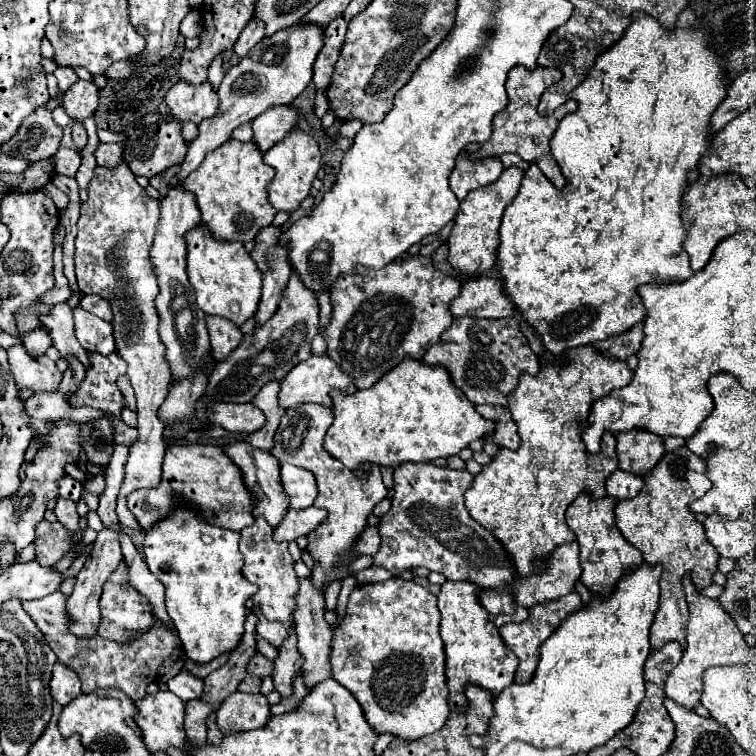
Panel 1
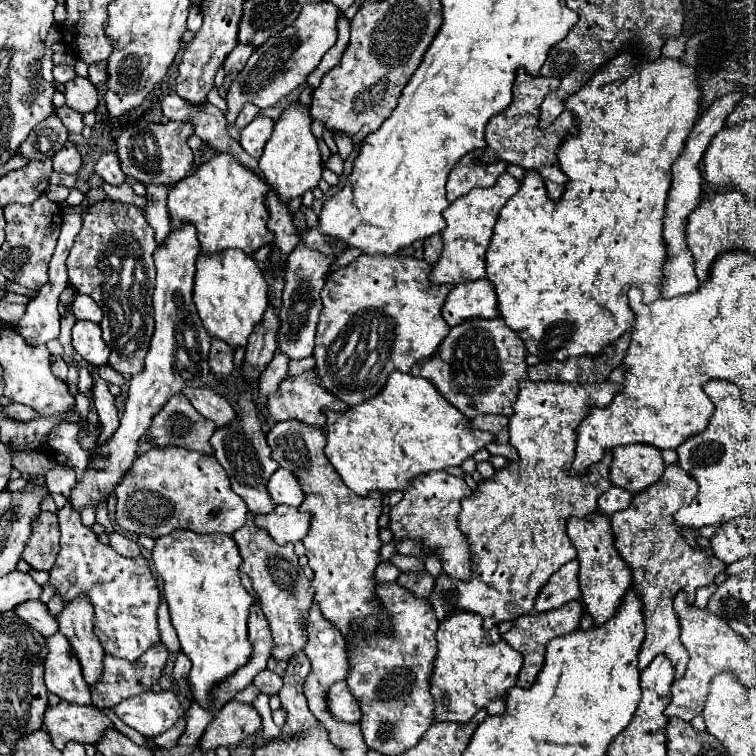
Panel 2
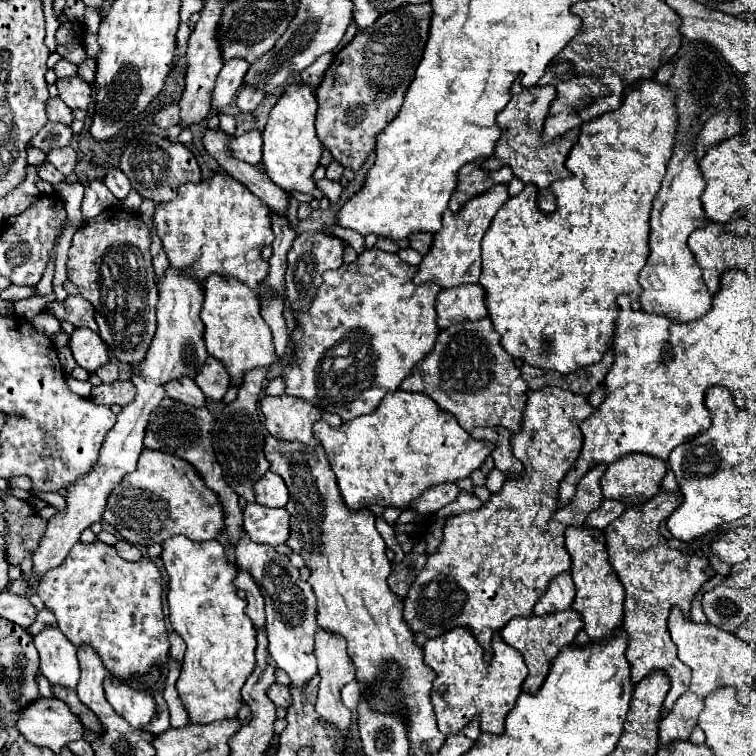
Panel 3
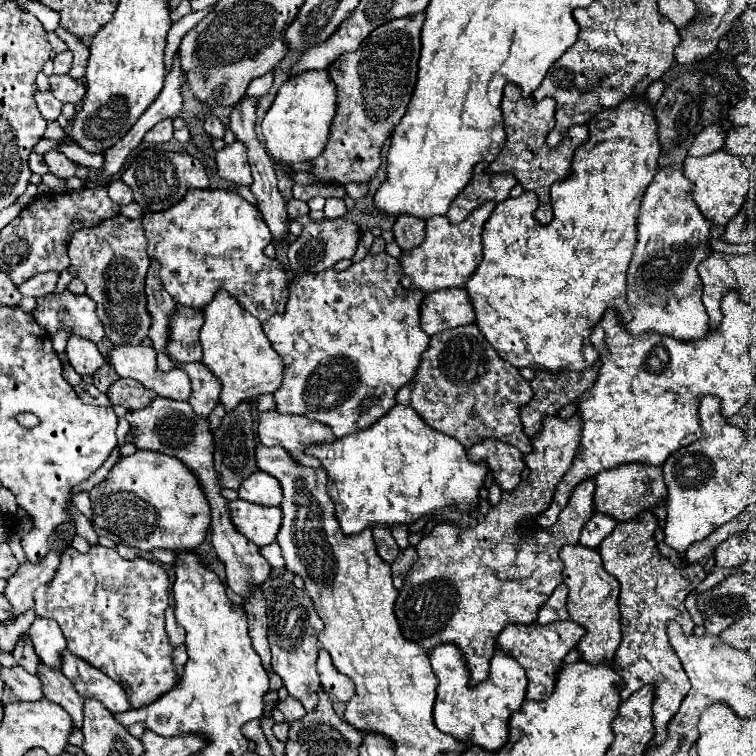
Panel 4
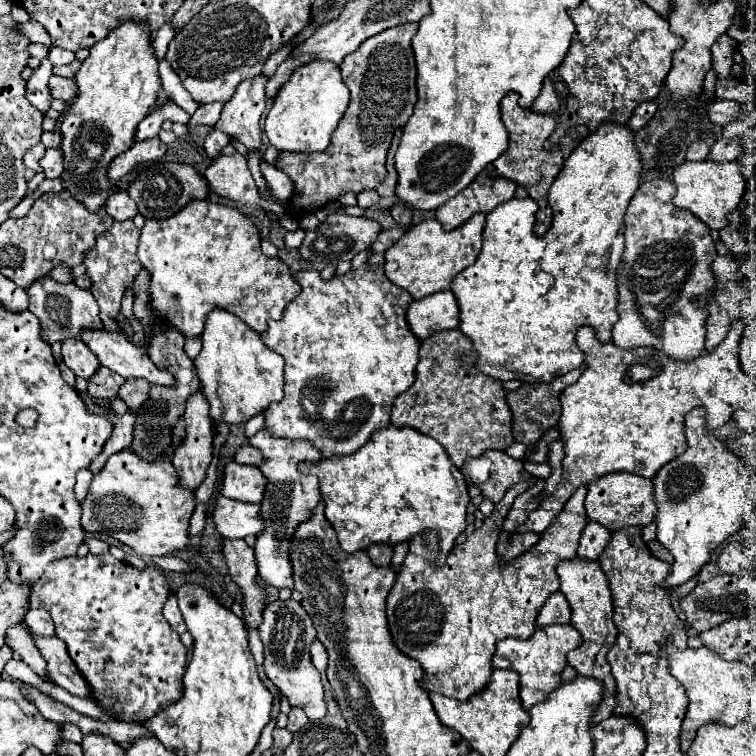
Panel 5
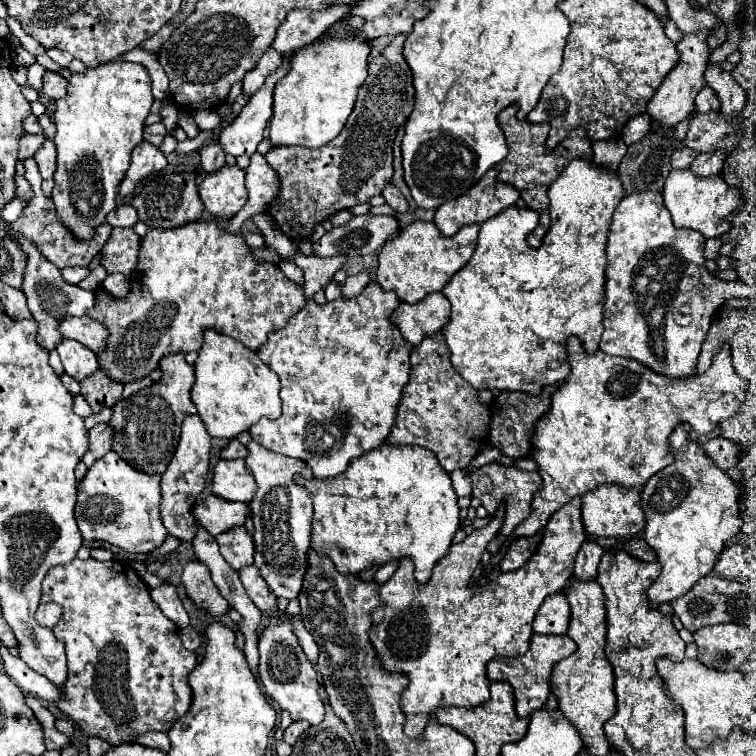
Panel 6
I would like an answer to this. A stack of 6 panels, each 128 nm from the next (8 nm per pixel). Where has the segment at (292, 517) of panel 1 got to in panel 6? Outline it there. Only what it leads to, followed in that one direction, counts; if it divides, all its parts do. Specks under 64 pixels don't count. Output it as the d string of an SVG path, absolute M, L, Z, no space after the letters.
M208 496L194 506L194 518L202 528L206 528L212 536L226 532L236 524L246 522L246 504L220 500L218 496Z

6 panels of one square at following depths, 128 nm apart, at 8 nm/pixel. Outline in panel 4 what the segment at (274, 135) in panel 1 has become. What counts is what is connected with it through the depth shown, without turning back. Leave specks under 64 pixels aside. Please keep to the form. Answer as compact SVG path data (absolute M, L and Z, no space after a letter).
M236 140L224 150L216 152L216 172L232 186L252 186L250 164L246 160L246 148Z

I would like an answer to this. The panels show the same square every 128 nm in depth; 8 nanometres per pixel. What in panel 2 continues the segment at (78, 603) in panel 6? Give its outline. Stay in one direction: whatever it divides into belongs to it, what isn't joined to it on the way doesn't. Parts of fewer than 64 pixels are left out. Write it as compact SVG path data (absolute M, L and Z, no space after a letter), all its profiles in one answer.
M68 504L62 510L58 510L58 518L60 518L62 538L60 538L60 554L50 570L50 584L56 588L56 594L64 600L64 604L70 604L80 594L86 594L94 606L94 634L98 636L104 652L116 658L124 658L128 662L136 662L148 648L160 642L160 630L156 622L156 612L160 606L160 590L156 578L152 576L148 560L144 556L124 558L112 546L102 544L98 536L92 532L92 528L86 528L80 522L80 516L76 516L76 512L68 508Z

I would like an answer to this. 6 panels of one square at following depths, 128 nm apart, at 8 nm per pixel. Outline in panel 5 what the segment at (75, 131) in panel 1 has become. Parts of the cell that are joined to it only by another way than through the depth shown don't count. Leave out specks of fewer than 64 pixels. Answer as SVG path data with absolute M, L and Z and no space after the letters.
M42 58L40 66L32 72L30 80L26 82L26 98L32 106L36 106L40 112L46 112L50 108L50 92L48 92L48 78L52 76L52 62L48 58Z

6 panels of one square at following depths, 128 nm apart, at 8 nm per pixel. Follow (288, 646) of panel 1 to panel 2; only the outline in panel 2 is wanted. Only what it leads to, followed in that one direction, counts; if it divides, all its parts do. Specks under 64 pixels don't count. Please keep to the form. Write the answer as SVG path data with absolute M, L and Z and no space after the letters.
M300 654L292 664L288 664L284 674L284 688L278 694L282 700L282 708L286 710L286 724L282 726L282 738L290 740L308 728L314 728L318 720L308 710L308 702L304 696L304 682L310 674L310 660Z

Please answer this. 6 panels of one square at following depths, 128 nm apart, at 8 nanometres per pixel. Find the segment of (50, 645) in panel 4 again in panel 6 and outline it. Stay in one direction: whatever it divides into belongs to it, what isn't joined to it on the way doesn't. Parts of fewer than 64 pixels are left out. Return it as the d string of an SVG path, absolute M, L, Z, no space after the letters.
M54 602L40 604L38 610L36 610L36 620L38 620L38 624L42 624L42 626L46 626L46 628L56 626L58 620L60 620L60 616L62 616L62 608L60 608L60 604L54 604Z

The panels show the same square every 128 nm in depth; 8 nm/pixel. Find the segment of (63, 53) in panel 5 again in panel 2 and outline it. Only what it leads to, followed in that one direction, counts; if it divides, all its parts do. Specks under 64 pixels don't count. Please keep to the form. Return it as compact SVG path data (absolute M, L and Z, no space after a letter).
M54 66L54 78L60 82L60 84L66 84L68 80L72 80L76 76L74 68L72 66Z

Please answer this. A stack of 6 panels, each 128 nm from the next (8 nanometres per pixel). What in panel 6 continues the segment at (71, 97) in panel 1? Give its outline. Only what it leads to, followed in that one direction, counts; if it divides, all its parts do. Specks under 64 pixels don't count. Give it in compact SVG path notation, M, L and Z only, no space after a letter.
M48 70L44 72L44 76L42 76L42 90L44 90L46 96L50 96L52 100L58 100L60 96L64 96L66 88L68 88L68 80L62 74L48 72Z

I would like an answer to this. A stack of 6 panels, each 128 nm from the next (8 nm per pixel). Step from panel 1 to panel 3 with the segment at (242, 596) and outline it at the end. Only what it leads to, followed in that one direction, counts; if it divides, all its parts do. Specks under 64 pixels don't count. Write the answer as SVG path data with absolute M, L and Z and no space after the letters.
M174 536L162 548L162 562L170 576L168 620L186 642L184 664L176 682L178 698L192 724L236 718L244 704L240 690L256 668L256 628L244 612L246 602L238 598L232 584L236 568L226 560L224 546L216 540L194 542L186 536Z

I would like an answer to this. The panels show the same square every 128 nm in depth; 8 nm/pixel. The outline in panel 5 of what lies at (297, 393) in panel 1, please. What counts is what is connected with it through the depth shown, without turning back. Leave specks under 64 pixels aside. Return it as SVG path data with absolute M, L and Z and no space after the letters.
M258 432L252 436L250 446L258 448L262 452L262 464L258 464L260 472L266 478L266 490L264 498L260 502L260 518L264 520L264 530L258 534L256 540L256 564L260 572L260 580L268 586L274 586L278 590L290 588L294 590L292 580L292 562L290 562L290 542L296 532L296 528L312 518L312 512L320 504L320 490L316 484L316 476L304 476L298 472L298 462L310 462L316 464L320 460L320 452L312 448L312 444L296 442L288 444L288 440L276 440L274 436L268 436L268 432Z

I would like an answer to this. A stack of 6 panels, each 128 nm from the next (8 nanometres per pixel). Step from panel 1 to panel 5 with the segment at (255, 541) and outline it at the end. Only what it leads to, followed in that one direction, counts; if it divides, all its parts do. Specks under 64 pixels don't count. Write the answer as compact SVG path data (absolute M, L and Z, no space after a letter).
M276 600L268 604L262 612L262 624L258 626L258 632L264 644L264 670L270 682L282 692L290 706L302 708L312 722L324 718L326 704L320 674L308 660L308 644L312 644L312 640L316 638L316 630L302 604L294 600Z

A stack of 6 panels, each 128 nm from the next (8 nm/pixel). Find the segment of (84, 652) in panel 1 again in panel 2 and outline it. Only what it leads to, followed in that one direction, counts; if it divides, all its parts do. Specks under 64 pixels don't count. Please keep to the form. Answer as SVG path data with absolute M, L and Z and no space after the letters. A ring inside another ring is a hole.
M28 600L22 602L14 608L16 616L22 618L24 622L28 622L36 632L40 632L44 638L52 636L54 632L58 632L58 622L54 616L50 616L46 604L42 604L40 600ZM162 642L156 648L150 648L140 658L140 662L136 662L136 664L128 664L126 660L106 656L106 660L104 660L104 680L100 680L100 684L96 684L96 688L92 688L92 702L98 708L114 708L120 700L124 700L128 696L148 692L158 682L158 678L162 676L162 670L166 666L166 658L168 658L168 650Z

